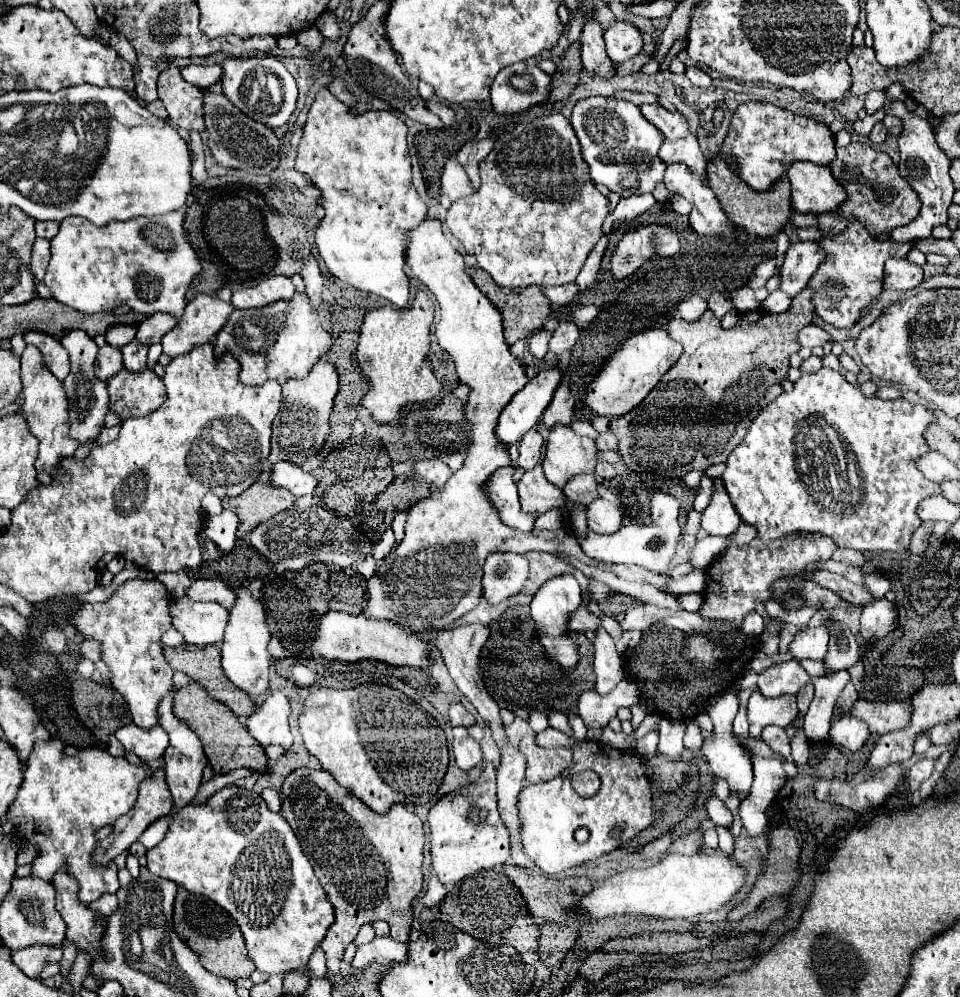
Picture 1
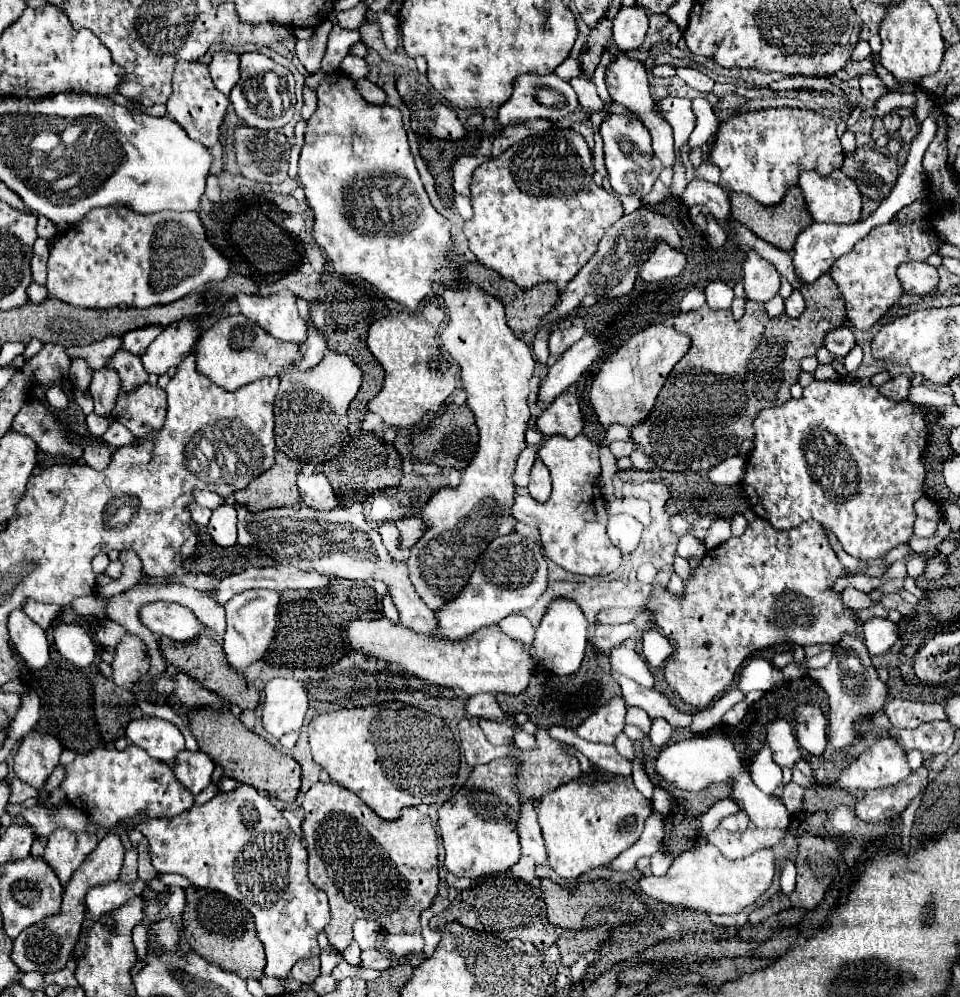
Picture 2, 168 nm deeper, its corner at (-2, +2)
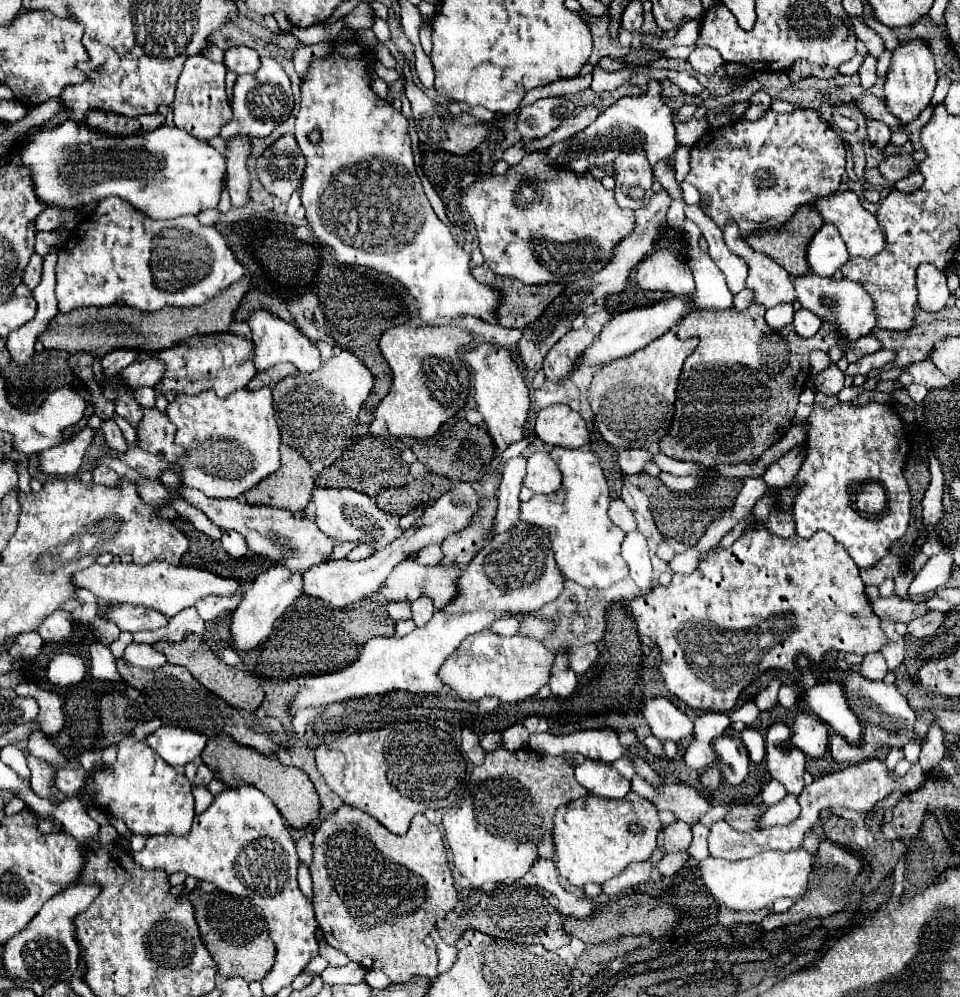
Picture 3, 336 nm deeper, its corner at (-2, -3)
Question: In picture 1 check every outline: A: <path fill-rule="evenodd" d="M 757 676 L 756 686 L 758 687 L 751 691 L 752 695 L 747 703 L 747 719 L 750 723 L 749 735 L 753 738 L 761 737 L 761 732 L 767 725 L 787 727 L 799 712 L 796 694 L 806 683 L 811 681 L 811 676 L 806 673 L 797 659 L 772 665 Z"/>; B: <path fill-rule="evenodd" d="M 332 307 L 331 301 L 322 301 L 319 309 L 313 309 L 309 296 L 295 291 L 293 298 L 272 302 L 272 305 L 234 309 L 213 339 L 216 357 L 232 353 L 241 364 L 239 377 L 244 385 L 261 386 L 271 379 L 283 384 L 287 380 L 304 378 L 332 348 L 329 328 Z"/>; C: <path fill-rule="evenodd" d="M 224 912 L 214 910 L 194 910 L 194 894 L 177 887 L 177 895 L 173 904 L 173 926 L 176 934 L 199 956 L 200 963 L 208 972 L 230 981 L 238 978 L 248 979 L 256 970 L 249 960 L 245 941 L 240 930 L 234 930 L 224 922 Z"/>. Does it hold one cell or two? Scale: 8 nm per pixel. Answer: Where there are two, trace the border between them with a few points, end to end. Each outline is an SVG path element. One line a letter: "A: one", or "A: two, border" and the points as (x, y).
A: two, border (757, 689), (765, 696), (773, 697), (781, 693), (795, 695)
B: one
C: one

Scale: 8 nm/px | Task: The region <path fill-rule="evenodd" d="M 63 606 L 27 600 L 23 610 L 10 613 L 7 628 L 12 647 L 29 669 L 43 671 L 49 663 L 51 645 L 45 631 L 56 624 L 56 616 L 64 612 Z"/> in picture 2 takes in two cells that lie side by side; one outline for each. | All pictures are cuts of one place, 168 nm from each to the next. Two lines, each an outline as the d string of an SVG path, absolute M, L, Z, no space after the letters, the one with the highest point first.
M27 600L23 605L23 612L34 620L36 624L40 625L44 631L48 631L51 625L56 624L59 618L56 616L60 612L64 612L63 606L58 606L56 604L46 604L43 602L35 602L34 600Z
M23 610L10 613L7 628L11 637L12 647L29 669L43 671L49 663L51 645L45 631L31 620Z

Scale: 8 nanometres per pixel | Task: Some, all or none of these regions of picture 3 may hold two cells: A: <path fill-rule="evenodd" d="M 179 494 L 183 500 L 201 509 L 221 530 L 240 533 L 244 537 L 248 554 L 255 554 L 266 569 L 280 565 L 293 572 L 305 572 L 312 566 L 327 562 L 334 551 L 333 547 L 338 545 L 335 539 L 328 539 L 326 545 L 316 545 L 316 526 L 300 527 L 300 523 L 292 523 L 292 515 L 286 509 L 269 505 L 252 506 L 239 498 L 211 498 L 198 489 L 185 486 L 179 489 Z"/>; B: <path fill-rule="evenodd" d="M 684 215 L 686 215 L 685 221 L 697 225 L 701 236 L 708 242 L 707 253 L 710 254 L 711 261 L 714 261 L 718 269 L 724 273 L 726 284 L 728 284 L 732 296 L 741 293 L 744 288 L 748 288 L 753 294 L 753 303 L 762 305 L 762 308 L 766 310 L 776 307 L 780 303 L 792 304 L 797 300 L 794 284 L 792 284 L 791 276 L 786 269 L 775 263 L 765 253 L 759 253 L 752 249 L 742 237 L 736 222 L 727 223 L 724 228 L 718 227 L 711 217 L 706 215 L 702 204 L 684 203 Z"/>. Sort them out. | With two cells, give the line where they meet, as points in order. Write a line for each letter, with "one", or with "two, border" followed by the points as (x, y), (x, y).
A: one
B: two, border (721, 228), (726, 246), (736, 253), (746, 265), (745, 287)

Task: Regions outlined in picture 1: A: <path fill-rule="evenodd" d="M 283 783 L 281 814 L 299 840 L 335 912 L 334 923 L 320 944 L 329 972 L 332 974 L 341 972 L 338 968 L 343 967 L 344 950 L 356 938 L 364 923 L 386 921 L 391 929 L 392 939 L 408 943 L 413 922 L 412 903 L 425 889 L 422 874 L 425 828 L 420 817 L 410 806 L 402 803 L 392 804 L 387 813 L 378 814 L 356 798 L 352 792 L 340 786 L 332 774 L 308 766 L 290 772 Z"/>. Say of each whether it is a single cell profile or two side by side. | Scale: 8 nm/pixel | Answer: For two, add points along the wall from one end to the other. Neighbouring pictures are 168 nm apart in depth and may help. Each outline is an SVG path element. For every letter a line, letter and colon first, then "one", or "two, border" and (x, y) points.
A: one

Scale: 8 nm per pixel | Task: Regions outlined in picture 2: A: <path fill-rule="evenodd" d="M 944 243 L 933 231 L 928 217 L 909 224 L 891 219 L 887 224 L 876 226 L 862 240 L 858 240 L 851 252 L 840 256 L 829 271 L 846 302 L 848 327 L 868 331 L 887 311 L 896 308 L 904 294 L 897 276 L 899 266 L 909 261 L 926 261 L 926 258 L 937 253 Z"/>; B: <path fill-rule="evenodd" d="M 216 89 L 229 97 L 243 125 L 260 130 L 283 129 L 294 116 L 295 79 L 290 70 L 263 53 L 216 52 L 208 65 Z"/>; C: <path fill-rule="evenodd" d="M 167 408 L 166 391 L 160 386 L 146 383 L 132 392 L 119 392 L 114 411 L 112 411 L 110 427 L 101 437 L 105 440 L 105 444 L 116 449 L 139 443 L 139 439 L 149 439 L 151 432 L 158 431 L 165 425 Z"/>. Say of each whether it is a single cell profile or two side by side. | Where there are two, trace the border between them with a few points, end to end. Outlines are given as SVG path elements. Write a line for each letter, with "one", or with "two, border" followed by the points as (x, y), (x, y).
A: one
B: two, border (241, 54), (239, 78), (229, 91), (229, 96)
C: two, border (112, 420), (123, 423), (138, 439)

